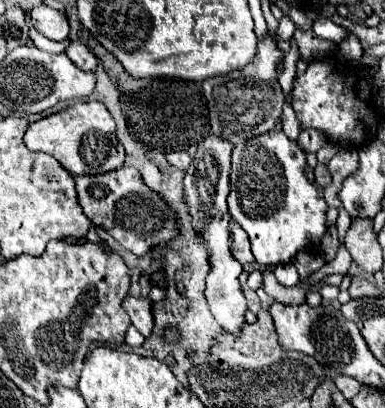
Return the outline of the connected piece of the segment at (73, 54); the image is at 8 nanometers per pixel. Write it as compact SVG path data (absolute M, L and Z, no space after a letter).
M71 42L71 44L67 46L65 54L67 54L67 56L73 60L73 64L79 66L81 70L95 72L95 68L97 68L97 64L99 64L97 56L95 56L85 44L81 44L81 42Z

